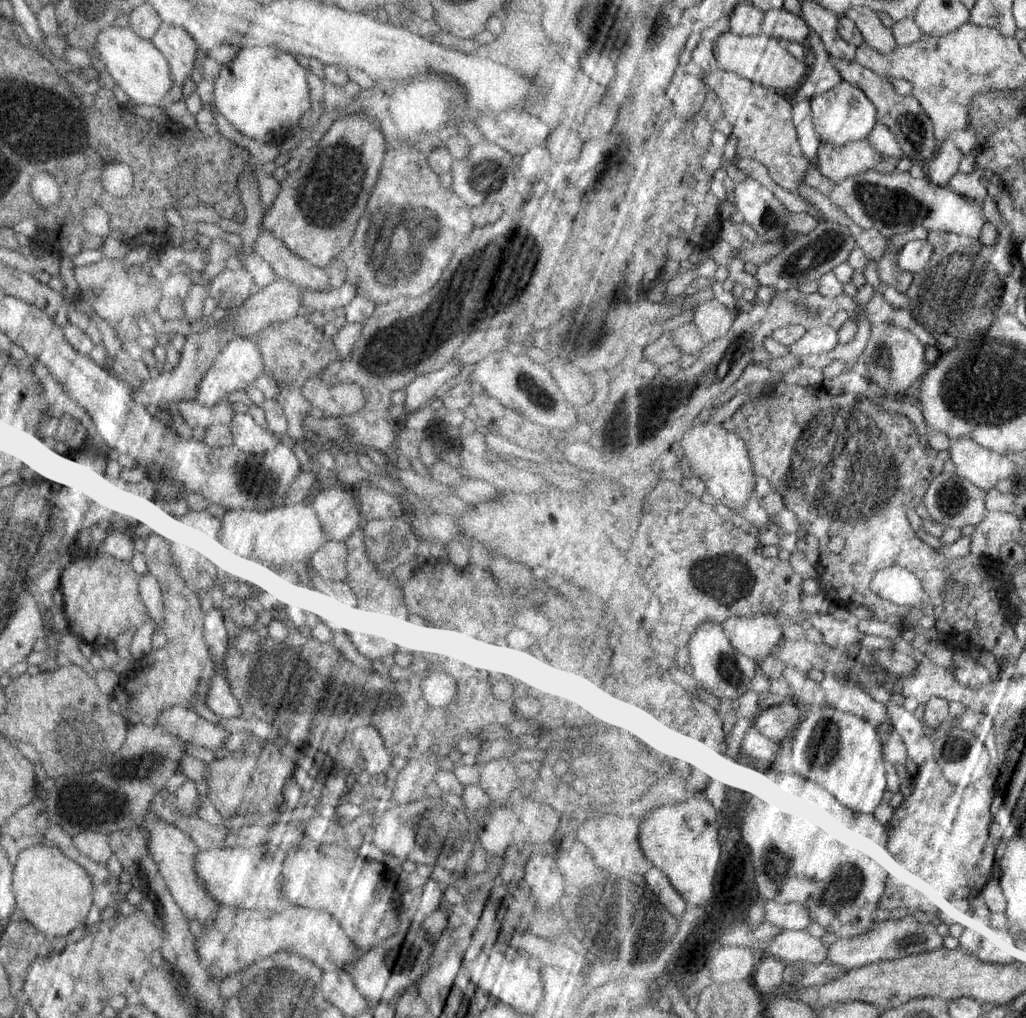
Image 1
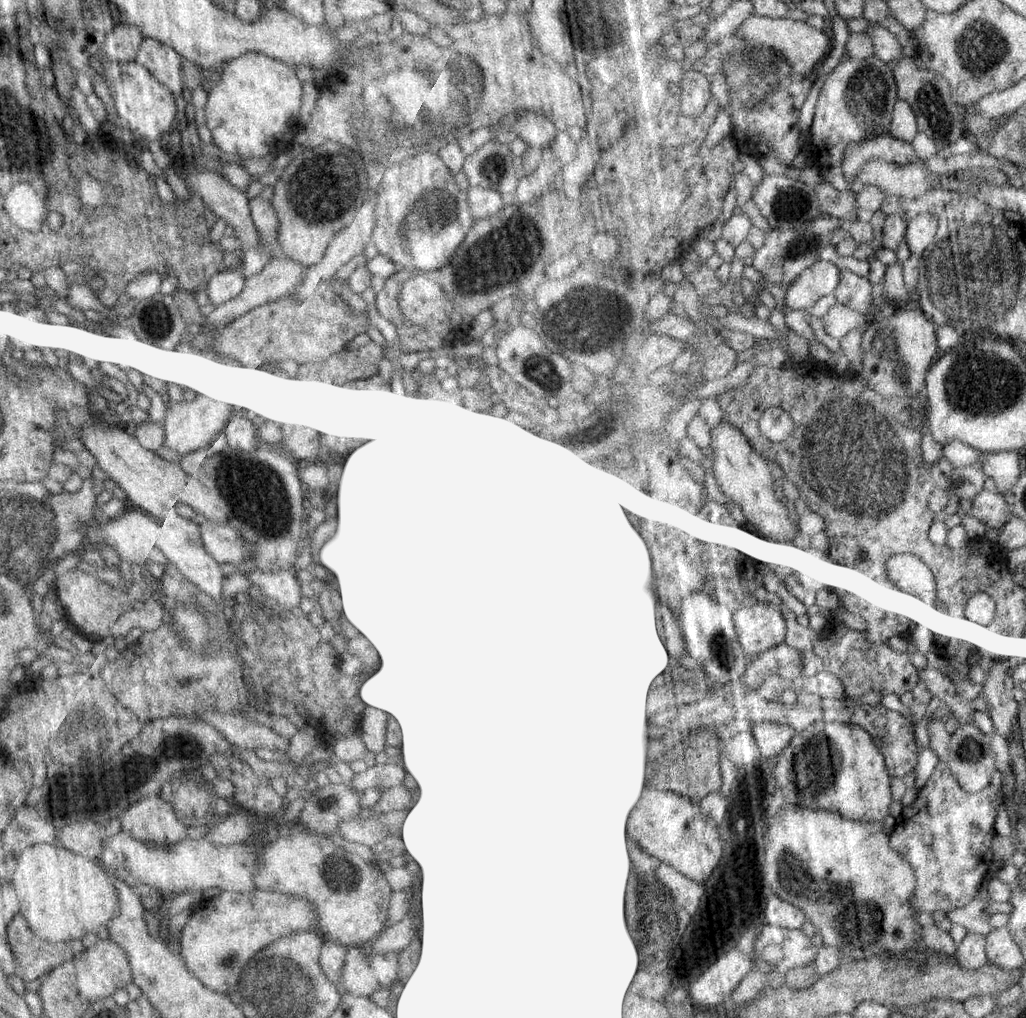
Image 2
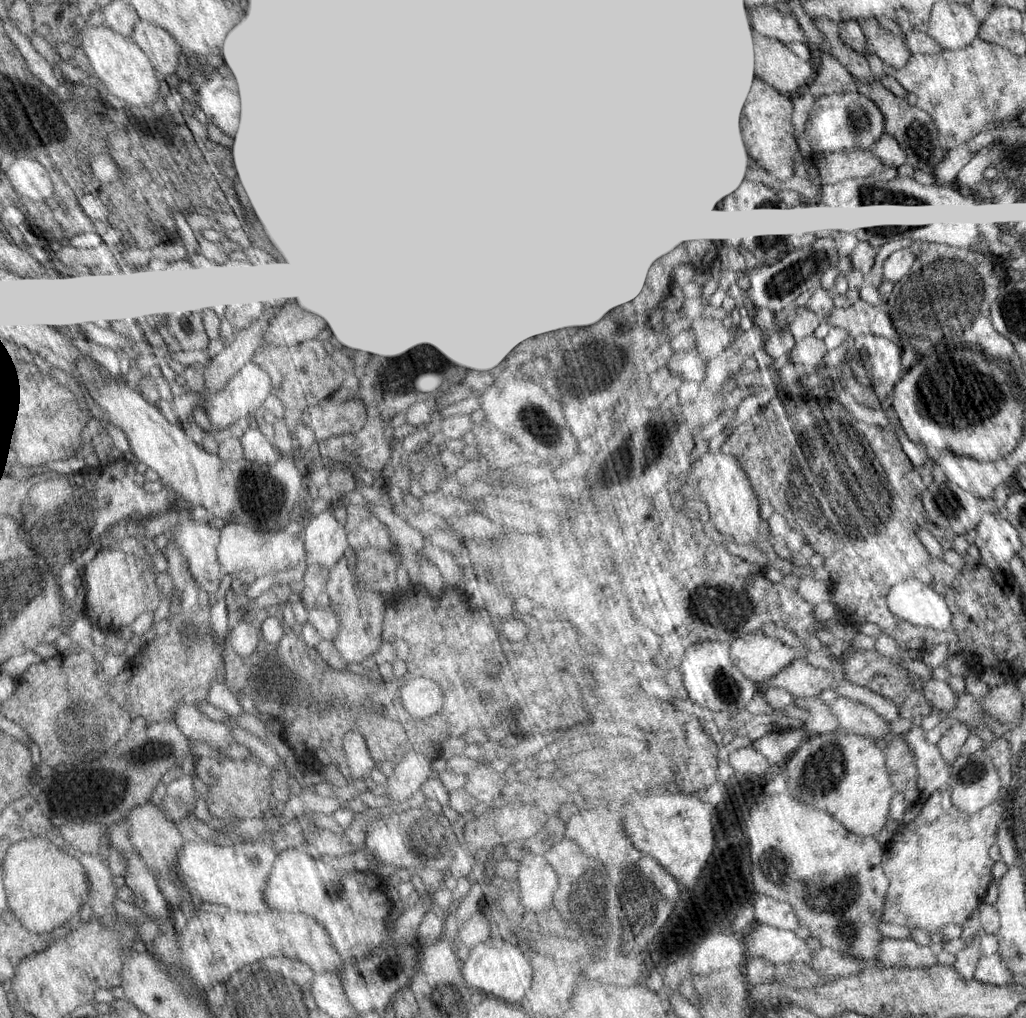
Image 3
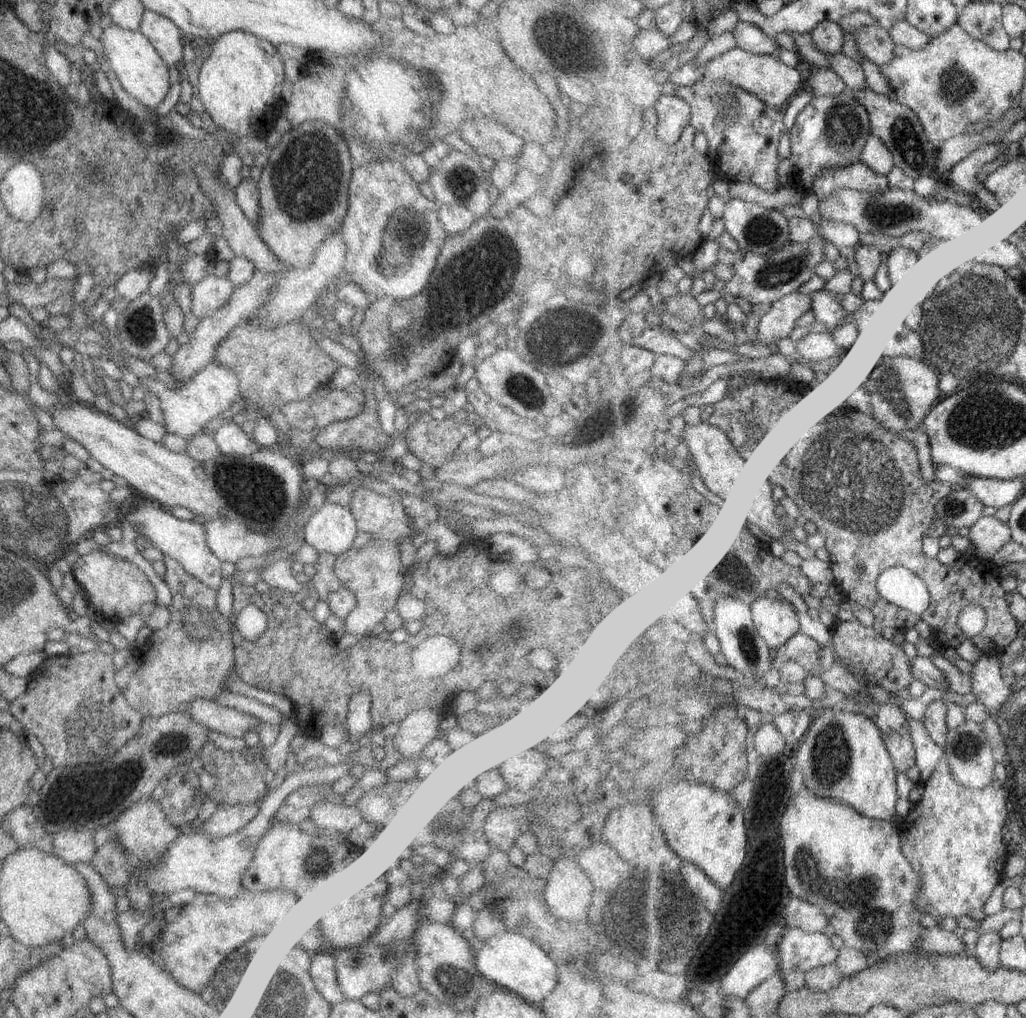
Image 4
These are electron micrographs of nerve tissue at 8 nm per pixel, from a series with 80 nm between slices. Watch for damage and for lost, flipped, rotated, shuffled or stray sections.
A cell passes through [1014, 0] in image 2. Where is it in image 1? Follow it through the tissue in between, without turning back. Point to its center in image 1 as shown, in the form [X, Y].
[995, 10]

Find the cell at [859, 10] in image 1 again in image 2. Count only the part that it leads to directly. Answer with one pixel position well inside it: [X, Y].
[908, 8]

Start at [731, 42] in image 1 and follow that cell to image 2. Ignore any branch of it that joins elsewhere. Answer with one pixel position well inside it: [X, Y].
[805, 46]

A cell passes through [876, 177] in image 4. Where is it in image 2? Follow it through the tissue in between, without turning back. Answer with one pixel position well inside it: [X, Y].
[888, 147]

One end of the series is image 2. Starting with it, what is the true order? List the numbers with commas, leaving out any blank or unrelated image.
2, 4, 3, 1

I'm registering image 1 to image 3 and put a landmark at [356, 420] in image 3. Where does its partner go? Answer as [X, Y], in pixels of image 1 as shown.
[356, 398]

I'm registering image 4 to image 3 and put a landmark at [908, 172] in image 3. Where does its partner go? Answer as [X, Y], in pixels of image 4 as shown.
[897, 175]

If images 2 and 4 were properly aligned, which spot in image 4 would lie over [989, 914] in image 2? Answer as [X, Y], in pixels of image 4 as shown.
[1004, 919]

